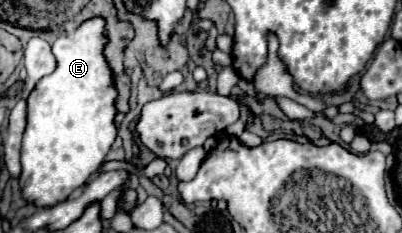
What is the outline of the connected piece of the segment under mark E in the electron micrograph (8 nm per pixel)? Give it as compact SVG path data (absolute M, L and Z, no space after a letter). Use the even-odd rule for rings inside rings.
M101 17L89 19L73 33L59 37L53 43L57 69L51 75L43 77L27 99L27 129L23 133L19 185L23 199L39 209L47 209L51 205L67 201L67 197L77 187L81 187L89 179L89 175L95 173L97 167L105 161L105 155L109 153L117 137L117 129L113 125L113 117L117 113L115 109L117 89L113 83L111 67L103 57L103 47L105 47L103 25L105 21Z

